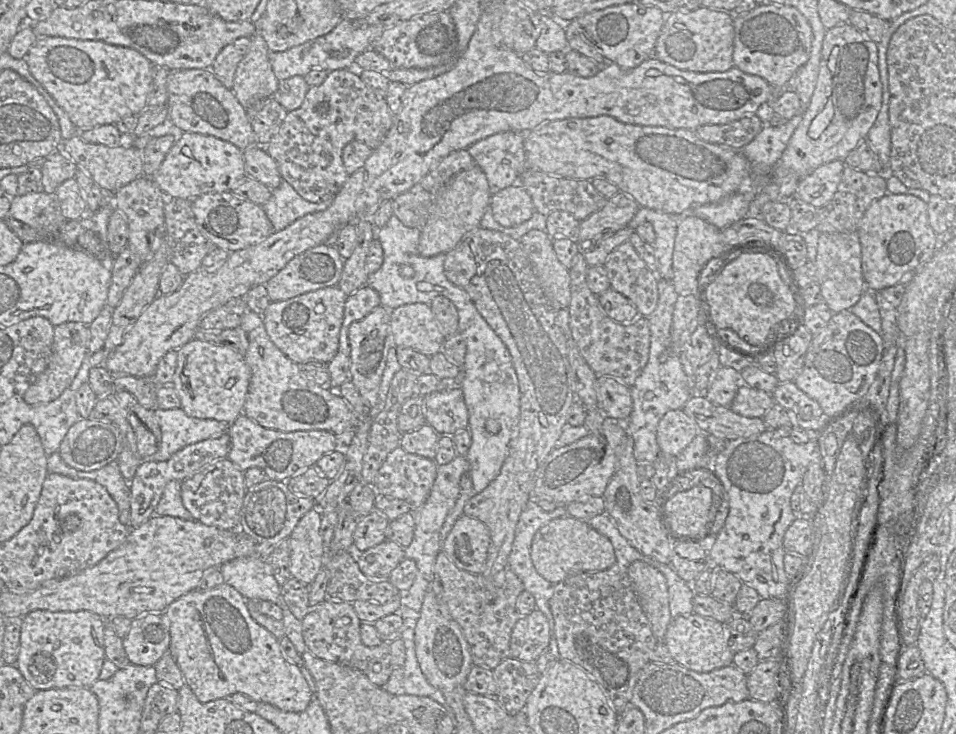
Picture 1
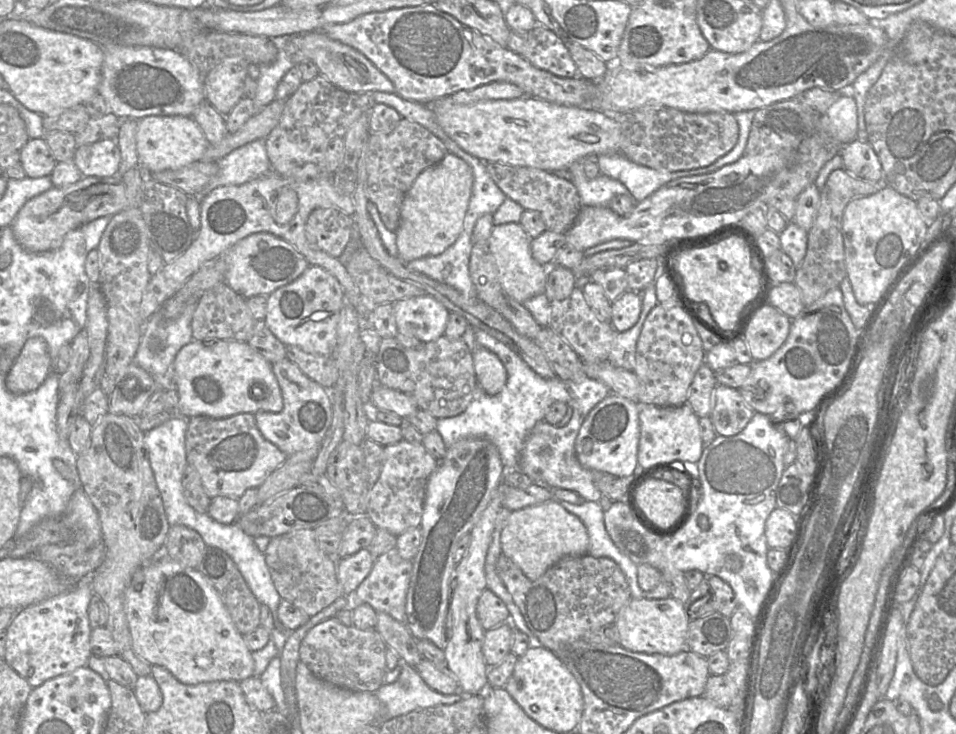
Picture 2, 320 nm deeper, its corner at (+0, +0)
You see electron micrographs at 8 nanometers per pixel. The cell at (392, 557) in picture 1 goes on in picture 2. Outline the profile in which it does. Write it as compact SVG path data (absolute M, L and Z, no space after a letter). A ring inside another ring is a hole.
M367 548L353 555L337 559L337 578L344 595L349 595L357 589L371 572L375 558Z

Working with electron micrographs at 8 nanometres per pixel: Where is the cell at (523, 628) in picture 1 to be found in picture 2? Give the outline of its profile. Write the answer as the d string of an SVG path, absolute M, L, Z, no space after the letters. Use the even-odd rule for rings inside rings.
M510 622L485 631L482 653L489 667L498 665L511 652L513 631L514 628Z

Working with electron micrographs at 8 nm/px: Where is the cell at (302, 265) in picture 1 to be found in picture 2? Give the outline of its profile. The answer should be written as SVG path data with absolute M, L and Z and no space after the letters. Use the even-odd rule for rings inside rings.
M267 232L254 233L243 238L221 257L225 261L224 281L246 299L257 295L269 296L276 289L296 280L310 266L305 256L290 242Z

